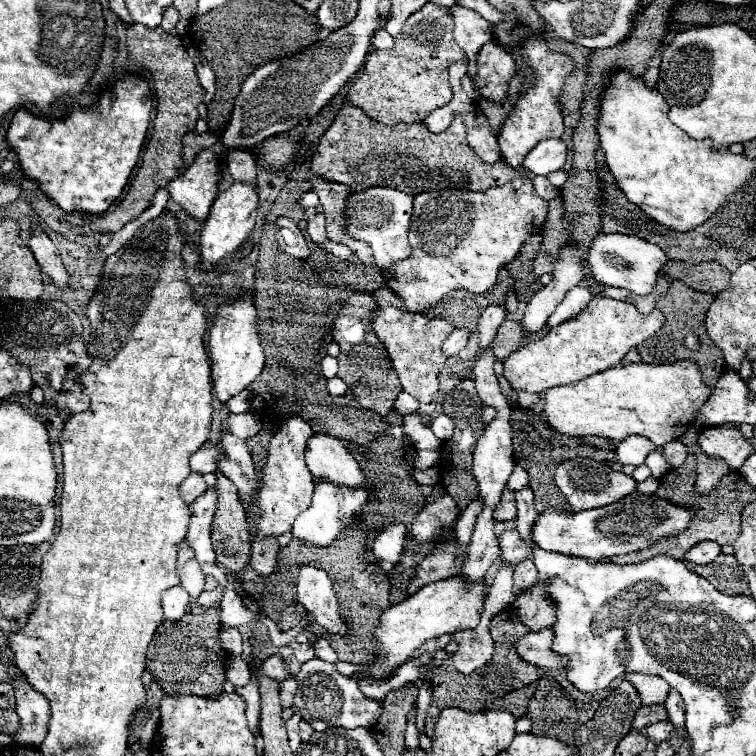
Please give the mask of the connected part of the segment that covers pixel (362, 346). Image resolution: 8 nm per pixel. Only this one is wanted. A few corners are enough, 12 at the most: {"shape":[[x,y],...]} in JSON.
{"shape":[[366,316],[340,320],[338,378],[362,408],[388,414],[402,392]]}

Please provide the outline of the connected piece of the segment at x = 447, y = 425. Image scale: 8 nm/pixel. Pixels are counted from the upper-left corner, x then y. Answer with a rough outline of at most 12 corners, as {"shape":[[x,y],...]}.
{"shape":[[445,413],[432,420],[432,432],[444,442],[454,422]]}

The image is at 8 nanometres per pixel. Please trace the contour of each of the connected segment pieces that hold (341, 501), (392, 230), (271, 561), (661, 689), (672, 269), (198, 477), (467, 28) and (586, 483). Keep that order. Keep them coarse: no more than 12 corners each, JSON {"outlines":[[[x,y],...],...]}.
{"outlines":[[[314,482],[294,538],[328,546],[368,500],[364,488]],[[368,188],[348,198],[348,234],[380,268],[412,254],[412,196]],[[276,536],[254,538],[250,566],[262,576],[278,566]],[[628,674],[642,704],[662,704],[668,684],[660,676]],[[668,261],[660,274],[720,294],[730,270],[716,262]],[[192,474],[180,484],[180,494],[192,504],[208,486],[202,474]],[[452,6],[454,40],[468,58],[478,94],[478,52],[492,40],[490,24],[474,10]],[[572,458],[556,486],[572,512],[618,502],[636,480],[608,464]]]}

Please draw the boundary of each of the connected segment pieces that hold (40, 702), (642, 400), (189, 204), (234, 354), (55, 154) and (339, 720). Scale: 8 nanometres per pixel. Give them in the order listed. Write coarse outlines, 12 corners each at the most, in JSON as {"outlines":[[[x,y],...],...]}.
{"outlines":[[[16,666],[14,710],[12,740],[40,746],[50,720],[48,700]],[[690,360],[614,366],[544,394],[568,436],[664,446],[710,388]],[[202,150],[166,188],[204,222],[218,196],[220,158]],[[250,292],[218,308],[210,330],[222,404],[264,368]],[[126,74],[64,118],[20,108],[8,142],[64,212],[106,212],[148,134]],[[320,658],[304,662],[294,710],[316,732],[370,726],[384,700]]]}

